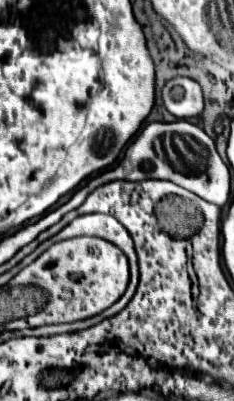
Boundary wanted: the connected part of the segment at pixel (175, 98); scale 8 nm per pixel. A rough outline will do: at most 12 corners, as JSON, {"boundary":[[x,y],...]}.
{"boundary":[[188,77],[162,87],[164,107],[178,119],[204,109],[202,89]]}

